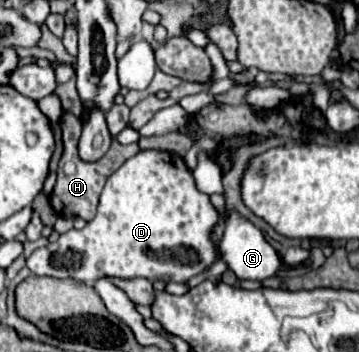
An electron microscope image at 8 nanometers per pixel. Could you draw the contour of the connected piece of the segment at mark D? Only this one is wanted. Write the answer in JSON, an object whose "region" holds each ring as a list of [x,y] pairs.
{"region":[[[139,151],[127,159],[105,183],[97,213],[83,229],[71,229],[59,237],[59,241],[49,243],[33,251],[27,259],[27,267],[35,275],[47,275],[57,279],[75,279],[85,285],[93,285],[103,277],[135,279],[145,277],[149,281],[165,283],[187,283],[191,277],[203,273],[217,261],[219,247],[215,245],[213,229],[219,223],[219,213],[209,201],[209,195],[195,187],[193,175],[183,161],[183,157],[167,151]]]}

